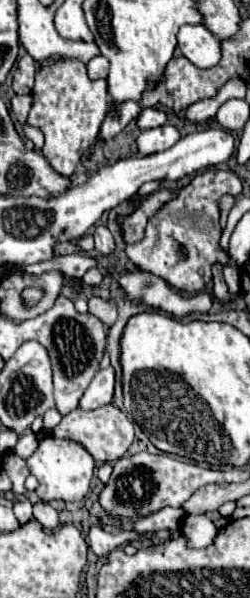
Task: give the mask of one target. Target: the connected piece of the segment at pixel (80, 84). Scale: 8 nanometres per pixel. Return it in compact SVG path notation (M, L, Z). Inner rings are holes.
M77 59L53 61L41 65L35 75L35 85L31 91L33 107L29 111L29 125L37 127L45 135L43 155L55 167L57 173L71 177L81 155L97 139L101 123L109 111L107 81L91 81L85 71L85 63Z

